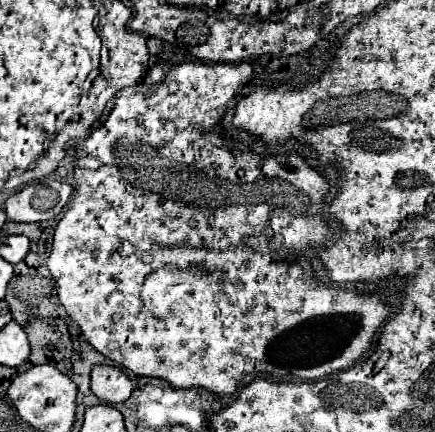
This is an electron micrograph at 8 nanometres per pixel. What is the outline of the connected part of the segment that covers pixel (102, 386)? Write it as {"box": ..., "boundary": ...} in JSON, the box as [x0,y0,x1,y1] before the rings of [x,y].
{"box":[92,366,132,404],"boundary":[[[96,366],[92,370],[92,392],[104,402],[120,404],[130,398],[132,382],[118,366]]]}

